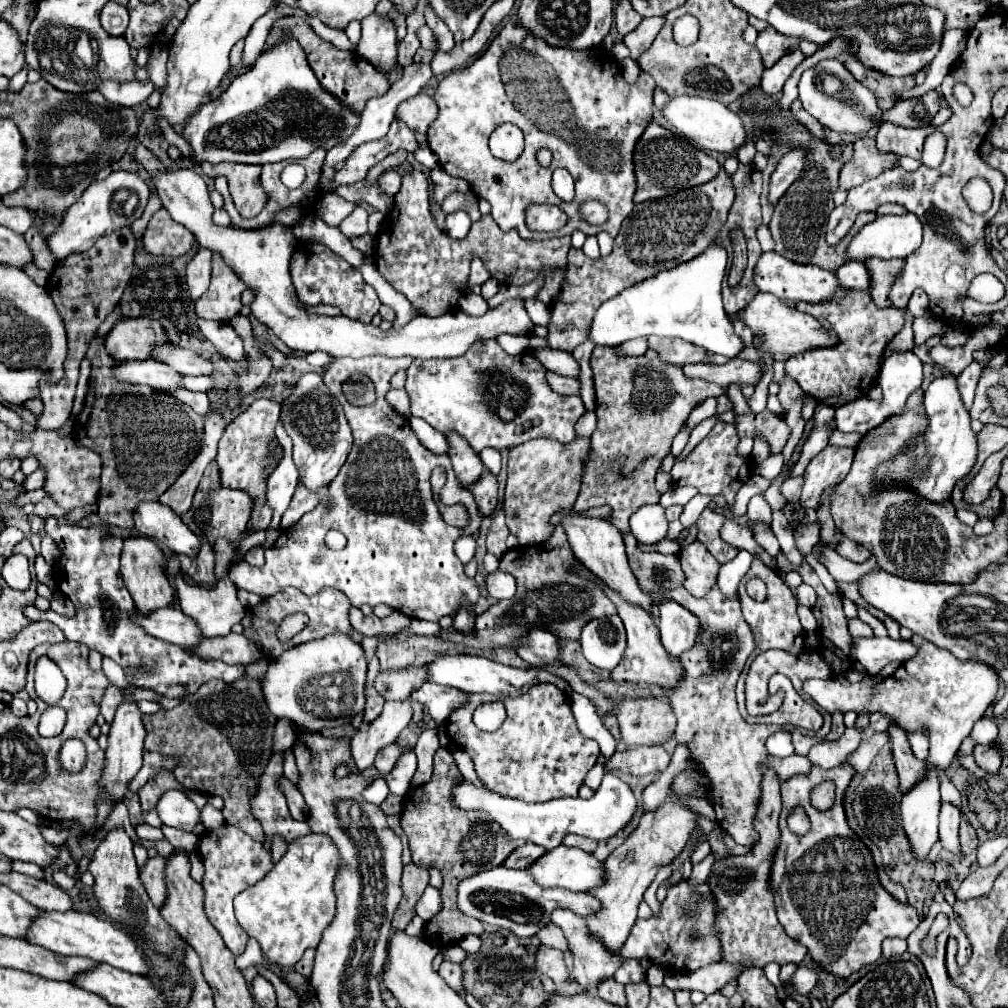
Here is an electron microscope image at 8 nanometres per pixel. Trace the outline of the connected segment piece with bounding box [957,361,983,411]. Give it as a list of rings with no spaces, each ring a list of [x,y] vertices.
[[[973,361],[973,363],[957,377],[957,389],[959,389],[959,395],[961,395],[963,405],[965,405],[967,411],[971,409],[973,395],[975,395],[975,387],[977,387],[977,381],[979,381],[981,371],[983,371],[983,367]]]

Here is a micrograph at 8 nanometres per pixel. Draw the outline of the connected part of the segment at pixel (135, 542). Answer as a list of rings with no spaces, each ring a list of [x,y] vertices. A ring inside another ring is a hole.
[[[131,537],[125,539],[125,547],[121,553],[121,577],[125,587],[129,589],[135,605],[143,613],[151,613],[153,609],[169,607],[175,601],[175,589],[169,585],[167,575],[163,573],[159,561],[163,561],[163,551],[155,545],[153,539],[147,537]]]

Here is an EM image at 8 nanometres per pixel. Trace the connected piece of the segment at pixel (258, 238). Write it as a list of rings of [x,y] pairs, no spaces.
[[[175,171],[175,173],[161,173],[151,177],[159,197],[163,199],[163,207],[169,215],[187,227],[199,247],[205,247],[213,253],[219,253],[223,261],[243,279],[243,283],[255,293],[255,301],[251,303],[251,315],[267,325],[291,351],[313,353],[325,351],[333,357],[367,357],[367,355],[381,355],[381,357],[411,357],[411,359],[455,359],[467,353],[467,349],[475,341],[483,339],[497,339],[503,333],[509,335],[531,335],[533,321],[529,319],[523,299],[511,299],[503,305],[489,309],[489,313],[481,317],[465,315],[459,309],[453,309],[441,317],[415,317],[405,327],[381,331],[375,325],[365,325],[353,321],[345,315],[327,317],[327,315],[313,315],[303,309],[297,299],[295,287],[289,275],[289,261],[295,249],[295,237],[291,227],[275,223],[267,229],[231,229],[231,227],[217,227],[213,223],[213,205],[209,199],[209,191],[205,191],[205,181],[195,171]]]

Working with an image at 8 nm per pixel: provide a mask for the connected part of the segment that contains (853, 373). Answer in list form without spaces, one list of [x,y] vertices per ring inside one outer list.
[[[855,289],[839,293],[839,297],[827,305],[811,305],[799,301],[797,309],[811,313],[825,327],[835,329],[839,335],[839,345],[835,349],[821,349],[801,353],[799,357],[789,357],[785,361],[785,375],[791,377],[805,395],[811,395],[819,403],[831,407],[839,407],[867,395],[877,381],[883,349],[903,329],[903,309],[879,309],[871,301],[869,293],[859,293]]]

